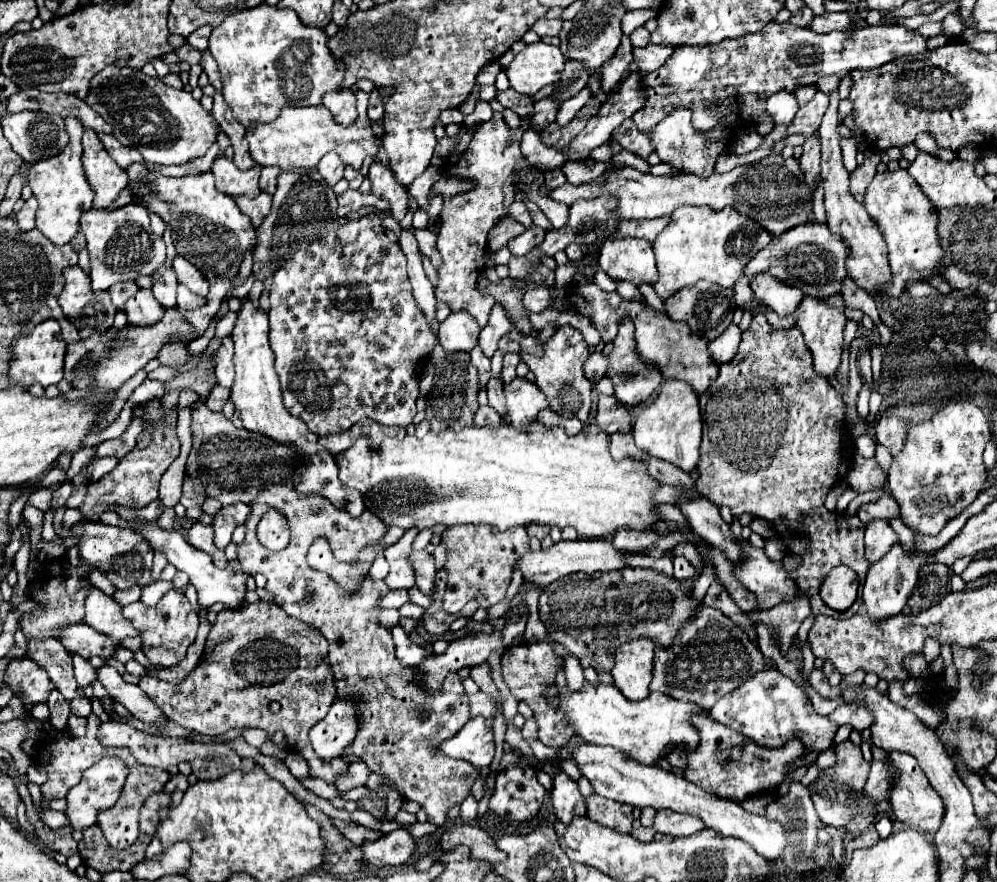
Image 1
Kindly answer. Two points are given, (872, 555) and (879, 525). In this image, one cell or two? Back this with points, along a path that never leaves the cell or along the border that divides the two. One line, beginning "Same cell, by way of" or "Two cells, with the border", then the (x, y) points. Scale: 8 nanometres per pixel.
Same cell, by way of (880, 541)

